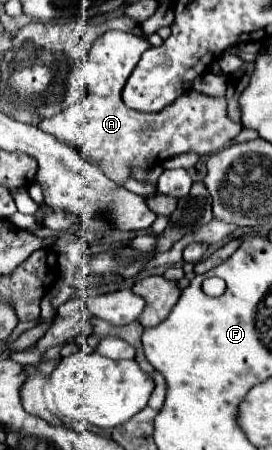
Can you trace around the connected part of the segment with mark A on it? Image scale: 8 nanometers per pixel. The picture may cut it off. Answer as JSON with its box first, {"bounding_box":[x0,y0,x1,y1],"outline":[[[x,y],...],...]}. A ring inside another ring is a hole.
{"bounding_box":[46,32,242,184],"outline":[[[106,32],[86,52],[72,56],[68,80],[72,80],[72,102],[78,102],[52,118],[46,118],[46,130],[56,132],[58,140],[78,146],[86,160],[98,164],[102,172],[116,184],[126,182],[126,166],[154,166],[170,156],[196,152],[210,156],[226,148],[242,130],[238,122],[226,116],[226,98],[206,98],[196,90],[188,90],[164,110],[156,114],[142,114],[130,110],[122,102],[122,88],[128,74],[138,64],[144,50],[150,48],[146,38],[126,32]],[[79,74],[86,80],[88,91],[79,90]]]}

